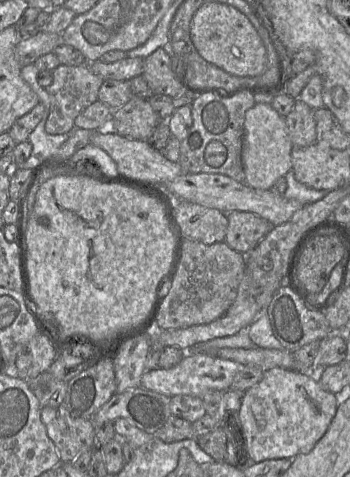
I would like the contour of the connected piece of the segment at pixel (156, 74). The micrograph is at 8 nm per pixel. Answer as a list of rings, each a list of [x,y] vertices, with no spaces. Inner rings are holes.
[[[163,48],[143,60],[142,76],[154,95],[176,99],[185,93],[185,85],[173,72],[171,60]]]

